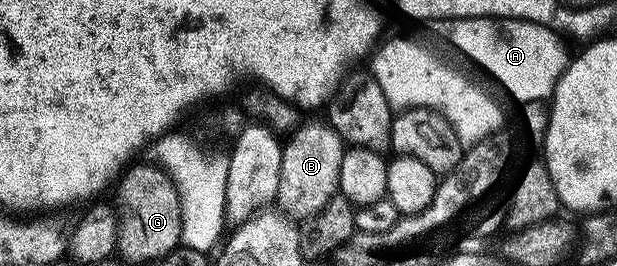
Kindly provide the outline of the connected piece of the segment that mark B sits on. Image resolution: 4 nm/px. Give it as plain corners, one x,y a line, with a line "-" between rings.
303,121
285,139
282,148
282,176
276,199
285,213
298,220
318,214
339,193
340,168
348,146
329,121

